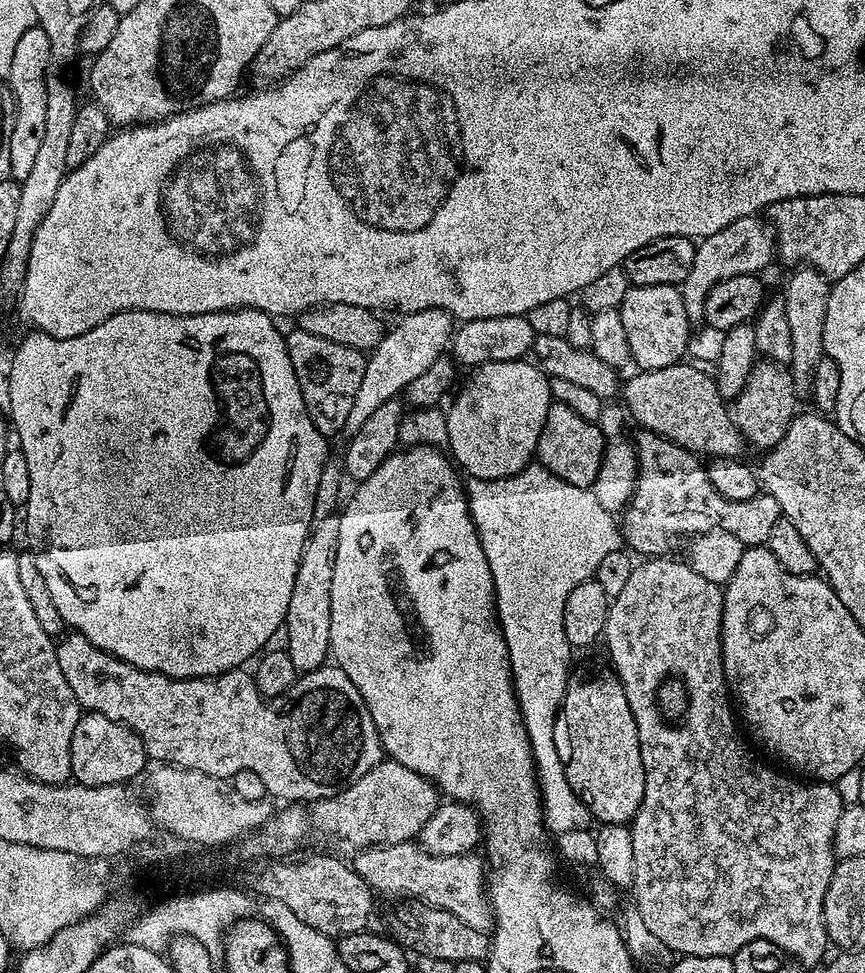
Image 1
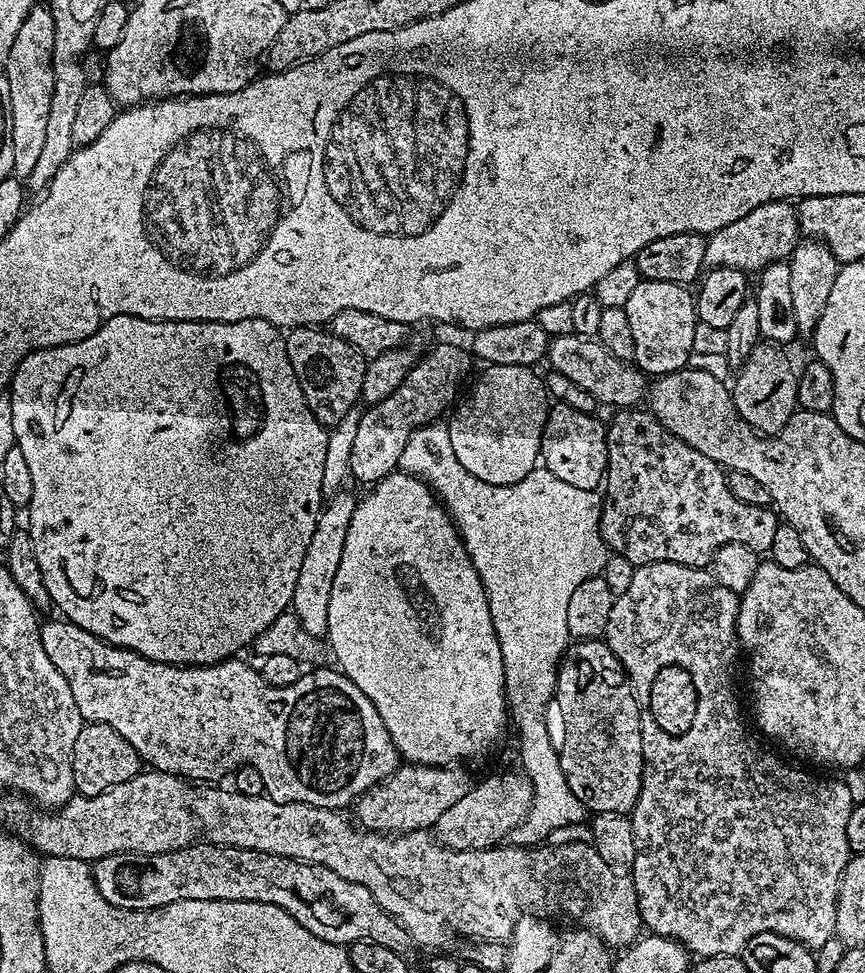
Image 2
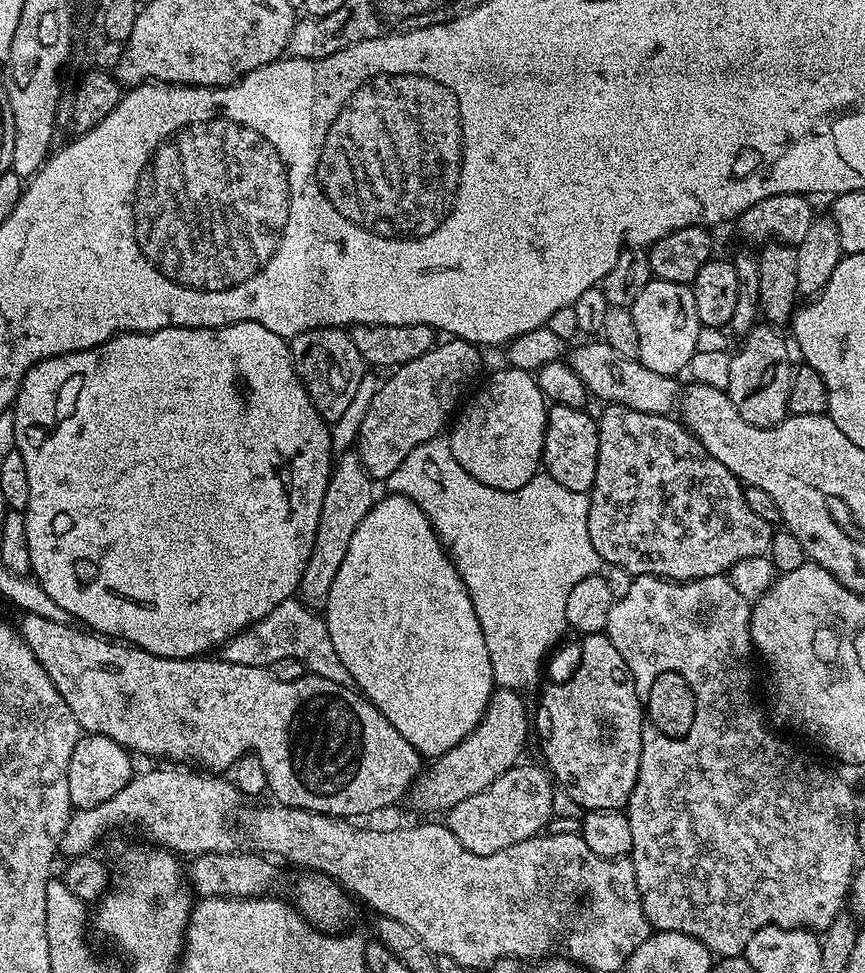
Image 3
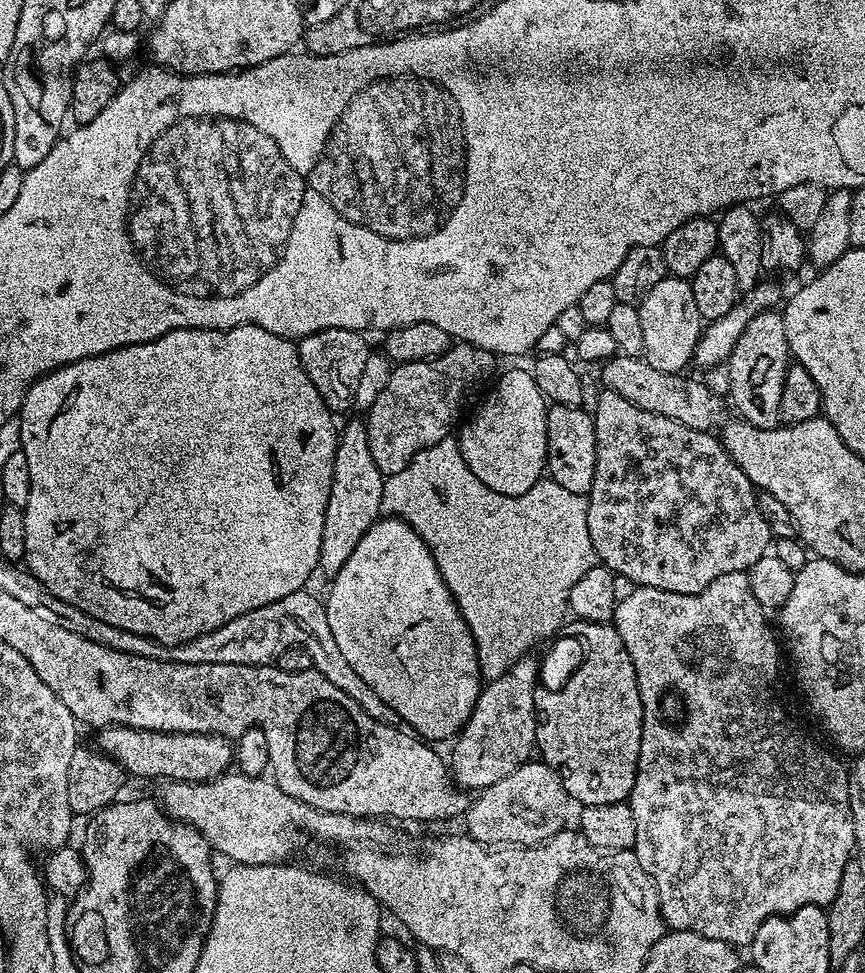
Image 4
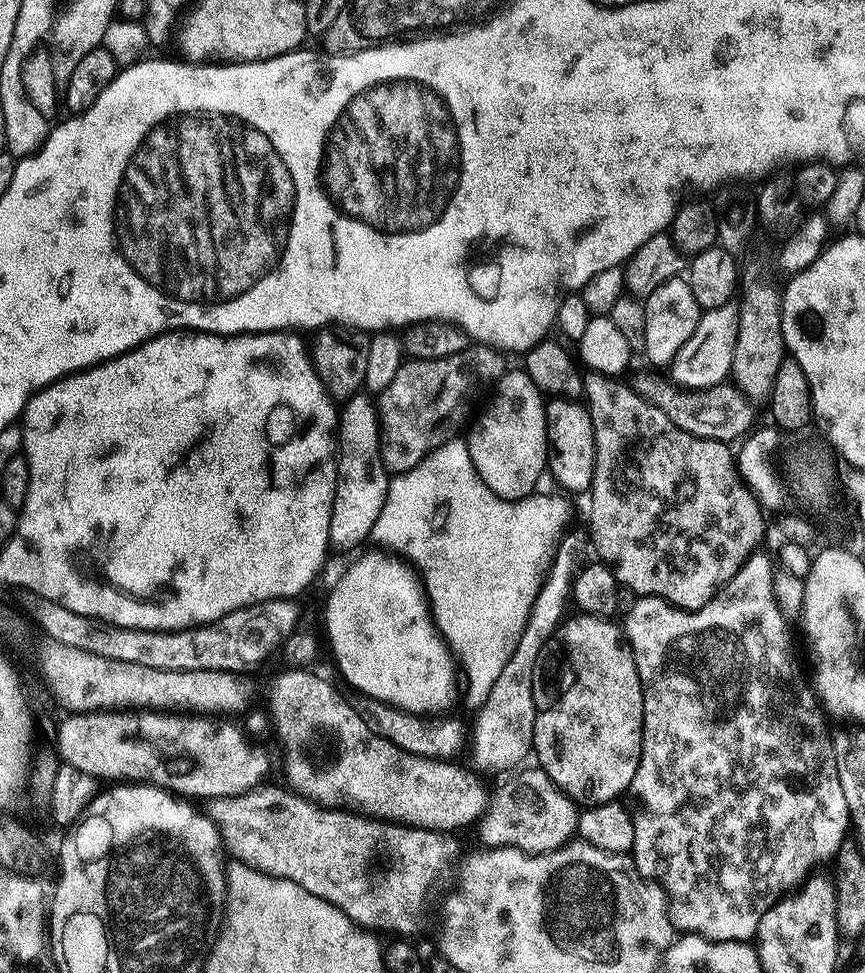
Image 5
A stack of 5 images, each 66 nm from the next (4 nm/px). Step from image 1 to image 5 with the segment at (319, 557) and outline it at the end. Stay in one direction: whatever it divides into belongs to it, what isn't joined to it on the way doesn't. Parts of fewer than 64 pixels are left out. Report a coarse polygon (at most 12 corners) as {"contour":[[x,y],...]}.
{"contour":[[373,397],[338,412],[329,545],[371,537],[390,474]]}

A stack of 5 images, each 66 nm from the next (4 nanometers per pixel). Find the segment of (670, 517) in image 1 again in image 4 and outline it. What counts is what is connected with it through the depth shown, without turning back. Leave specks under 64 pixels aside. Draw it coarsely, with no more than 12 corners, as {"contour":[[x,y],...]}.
{"contour":[[601,391],[596,559],[698,594],[774,537],[711,431]]}

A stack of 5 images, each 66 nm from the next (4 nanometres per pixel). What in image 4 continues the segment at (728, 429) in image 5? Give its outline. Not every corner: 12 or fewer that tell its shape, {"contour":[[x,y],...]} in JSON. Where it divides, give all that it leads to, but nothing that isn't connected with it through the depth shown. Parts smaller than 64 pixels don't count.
{"contour":[[612,355],[599,383],[650,414],[699,432],[725,419],[700,380]]}

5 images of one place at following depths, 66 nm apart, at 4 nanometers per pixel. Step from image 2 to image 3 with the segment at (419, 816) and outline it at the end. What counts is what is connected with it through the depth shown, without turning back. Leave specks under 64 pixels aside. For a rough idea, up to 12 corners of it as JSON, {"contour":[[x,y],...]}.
{"contour":[[497,687],[478,726],[410,789],[447,813],[521,763],[528,708]]}

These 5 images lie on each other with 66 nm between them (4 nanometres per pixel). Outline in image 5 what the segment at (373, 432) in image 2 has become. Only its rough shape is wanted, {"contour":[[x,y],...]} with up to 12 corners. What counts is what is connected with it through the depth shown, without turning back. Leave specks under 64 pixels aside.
{"contour":[[486,344],[405,359],[378,395],[380,453],[405,472],[453,439],[506,371]]}

